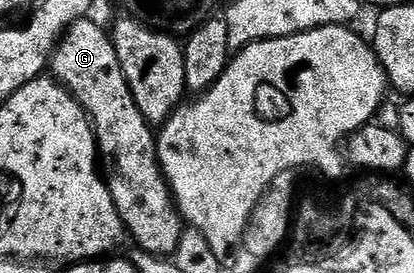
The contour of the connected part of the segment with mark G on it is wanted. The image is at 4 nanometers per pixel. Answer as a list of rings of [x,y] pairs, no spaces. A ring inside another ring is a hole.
[[[84,17],[67,28],[51,57],[50,74],[72,92],[81,106],[87,110],[87,117],[95,129],[95,142],[99,145],[101,163],[109,180],[115,208],[123,219],[124,228],[129,232],[130,238],[132,235],[139,242],[138,250],[148,251],[156,257],[174,256],[185,230],[185,219],[177,206],[173,188],[167,182],[163,167],[159,164],[156,132],[154,130],[151,132],[152,124],[143,116],[139,102],[135,100],[129,89],[129,81],[125,77],[110,34],[106,30],[102,31],[97,24],[90,23],[91,21],[90,18]]]

